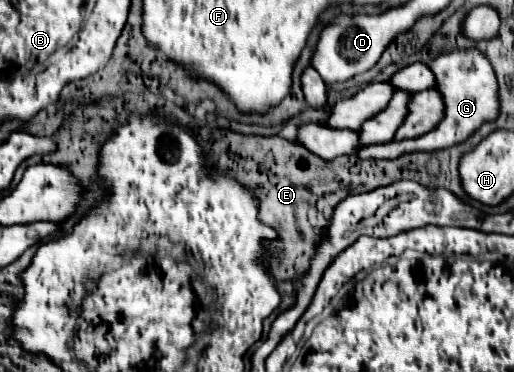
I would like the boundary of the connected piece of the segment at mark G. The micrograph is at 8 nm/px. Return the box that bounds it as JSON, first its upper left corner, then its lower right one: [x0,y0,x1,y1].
[356,49,498,159]

